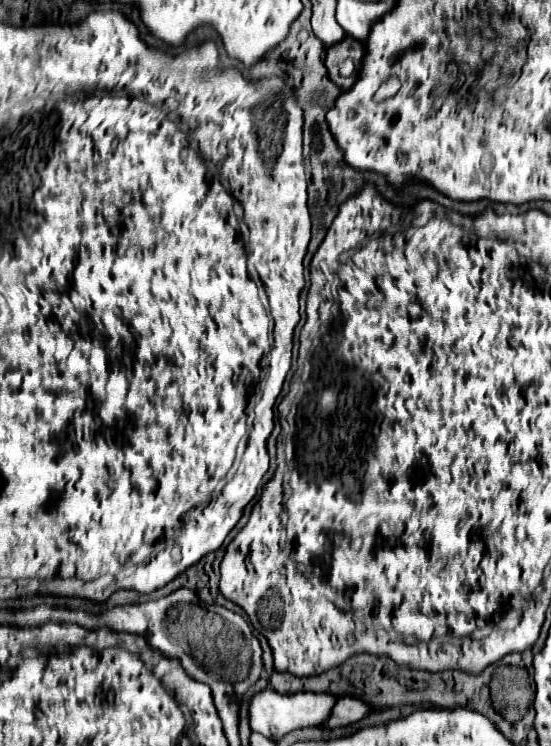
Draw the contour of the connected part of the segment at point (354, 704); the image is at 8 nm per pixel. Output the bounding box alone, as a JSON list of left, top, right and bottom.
[324,696,372,728]

